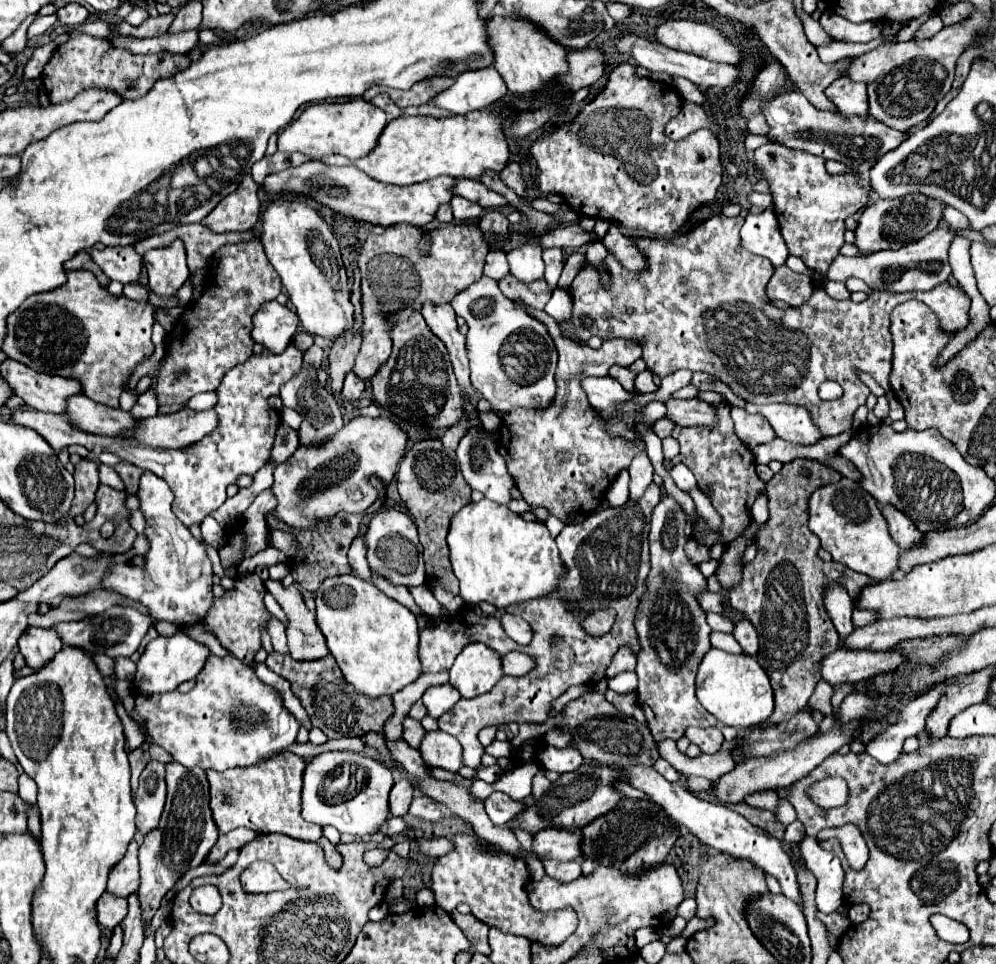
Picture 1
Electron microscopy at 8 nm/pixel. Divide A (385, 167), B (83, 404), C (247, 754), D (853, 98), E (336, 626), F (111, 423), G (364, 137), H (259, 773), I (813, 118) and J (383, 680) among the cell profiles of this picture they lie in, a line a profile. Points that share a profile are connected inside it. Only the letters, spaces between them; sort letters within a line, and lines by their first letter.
A
B F
C
D
E J
G
H
I

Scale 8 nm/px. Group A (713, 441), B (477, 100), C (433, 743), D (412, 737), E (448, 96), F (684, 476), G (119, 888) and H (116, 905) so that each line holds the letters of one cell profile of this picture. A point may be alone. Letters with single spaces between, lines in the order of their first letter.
A
B E
C
D
F
G
H

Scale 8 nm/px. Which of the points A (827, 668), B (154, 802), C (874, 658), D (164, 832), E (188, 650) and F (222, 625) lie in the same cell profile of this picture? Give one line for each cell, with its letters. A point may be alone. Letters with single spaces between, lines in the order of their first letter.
A C
B
D
E
F

